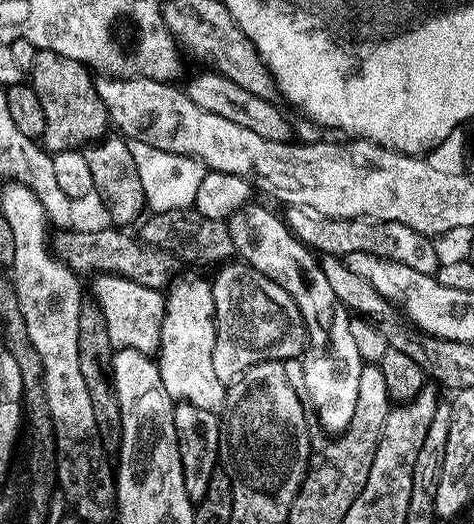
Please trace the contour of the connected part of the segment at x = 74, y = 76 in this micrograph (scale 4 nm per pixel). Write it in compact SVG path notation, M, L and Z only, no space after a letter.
M48 50L35 52L29 85L41 99L41 108L45 108L45 132L41 145L52 155L60 154L63 150L86 147L108 133L107 108L95 91L96 79L90 73L92 71L80 60L69 60L69 56Z

